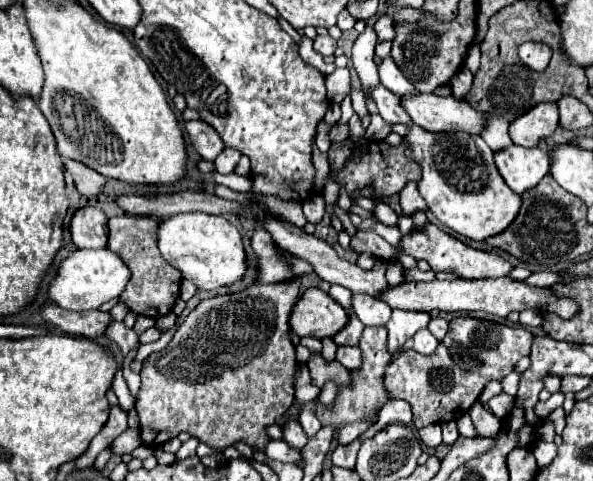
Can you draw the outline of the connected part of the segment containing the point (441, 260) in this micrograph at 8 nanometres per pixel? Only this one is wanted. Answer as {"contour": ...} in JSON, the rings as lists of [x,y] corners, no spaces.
{"contour":[[[427,224],[425,230],[415,230],[409,236],[401,238],[401,248],[405,250],[405,254],[413,256],[413,258],[423,258],[429,262],[433,272],[451,272],[459,278],[499,278],[499,276],[507,276],[513,266],[503,260],[501,256],[493,254],[493,252],[485,252],[485,250],[475,250],[467,244],[463,244],[461,240],[445,234],[443,230],[439,230],[433,224]]]}

